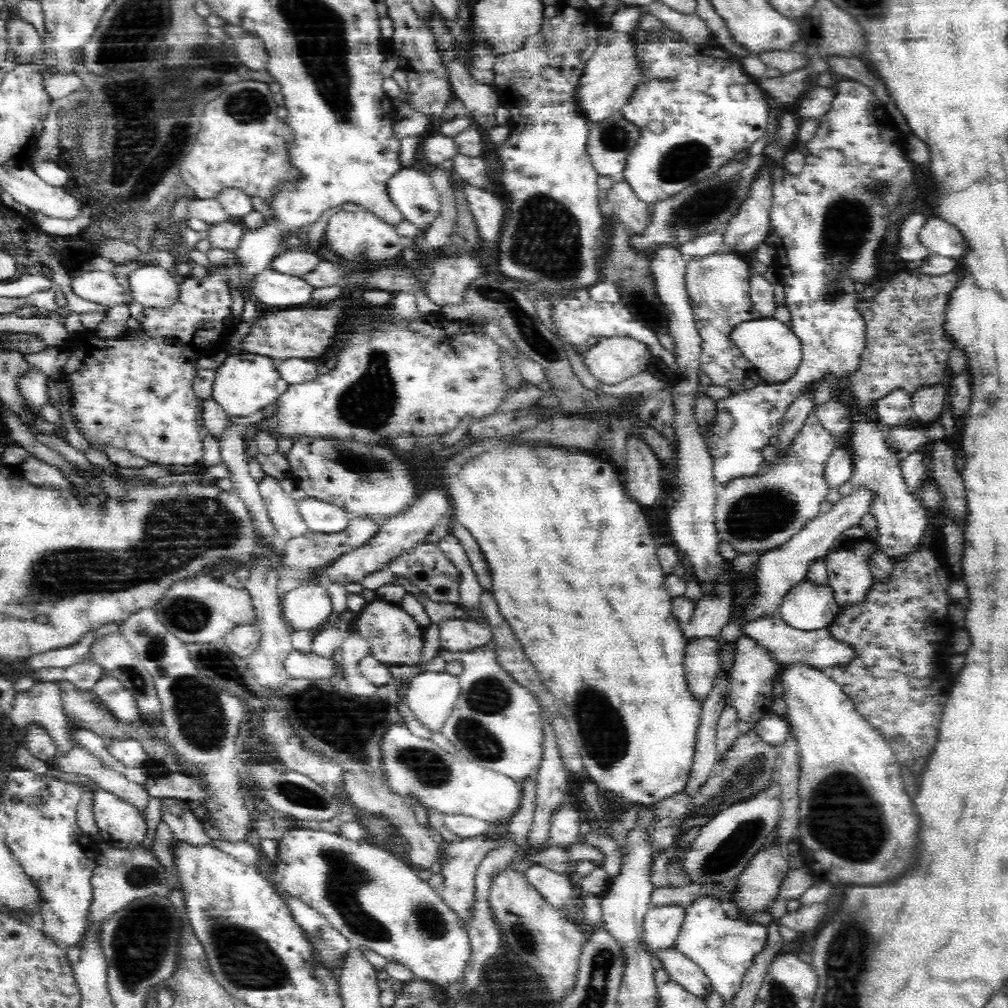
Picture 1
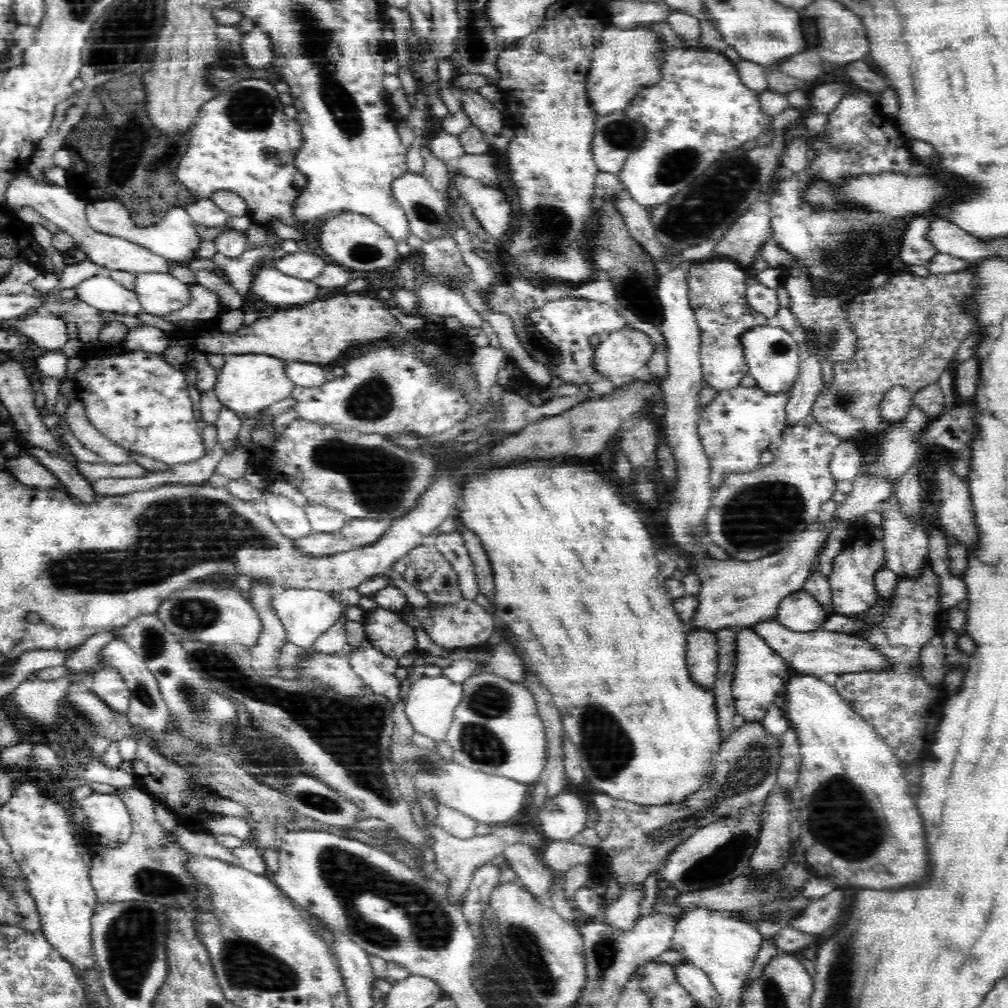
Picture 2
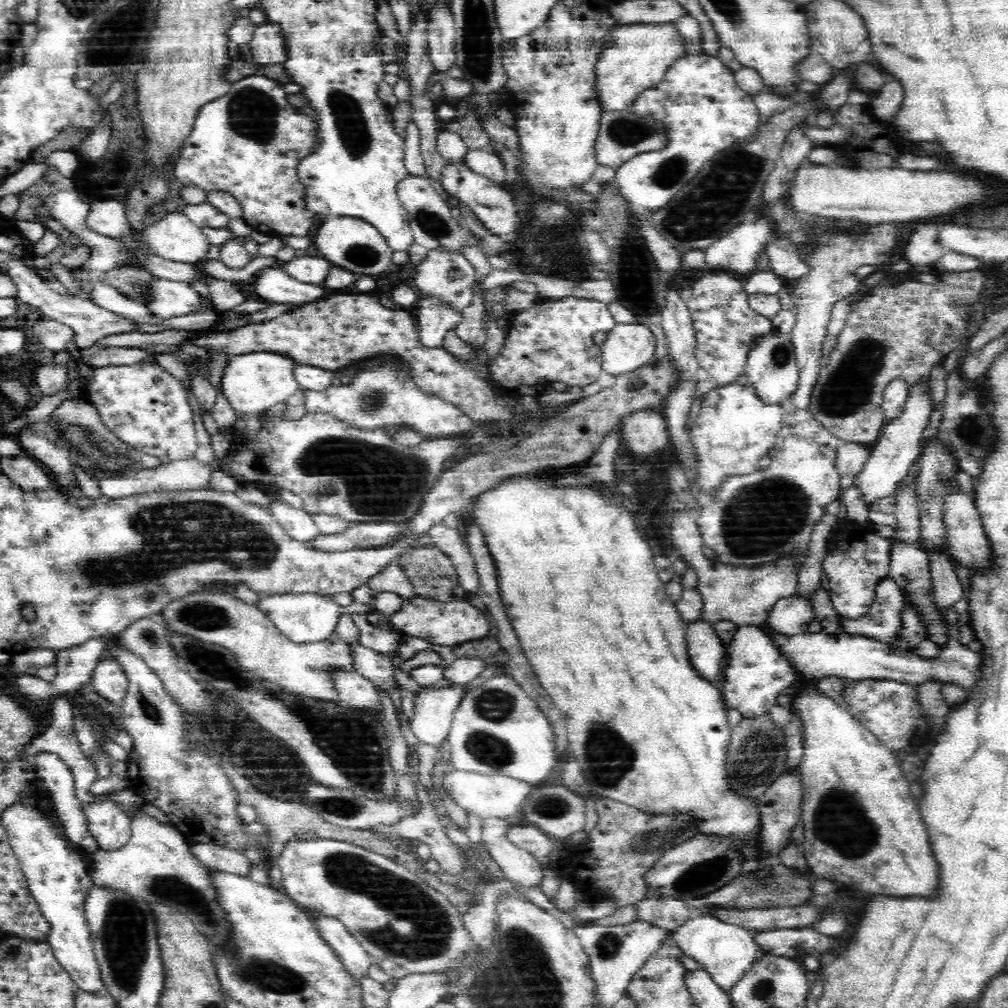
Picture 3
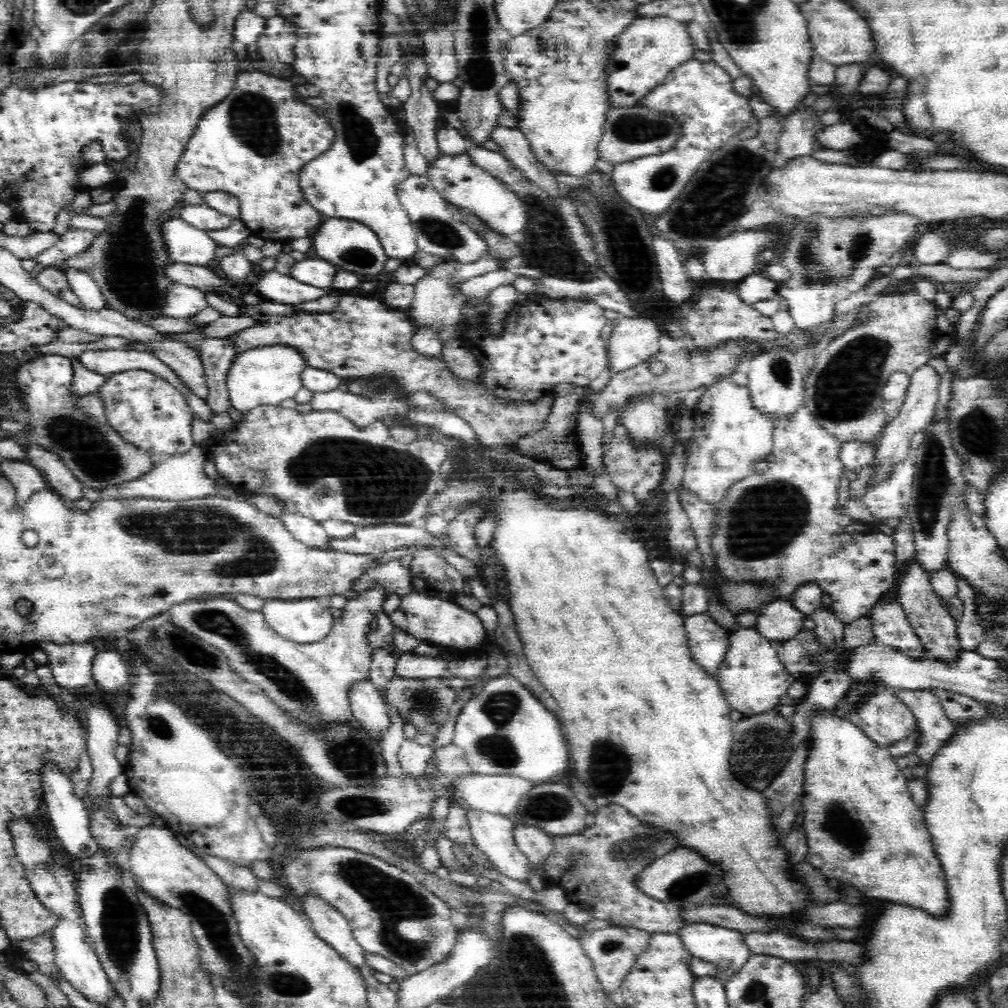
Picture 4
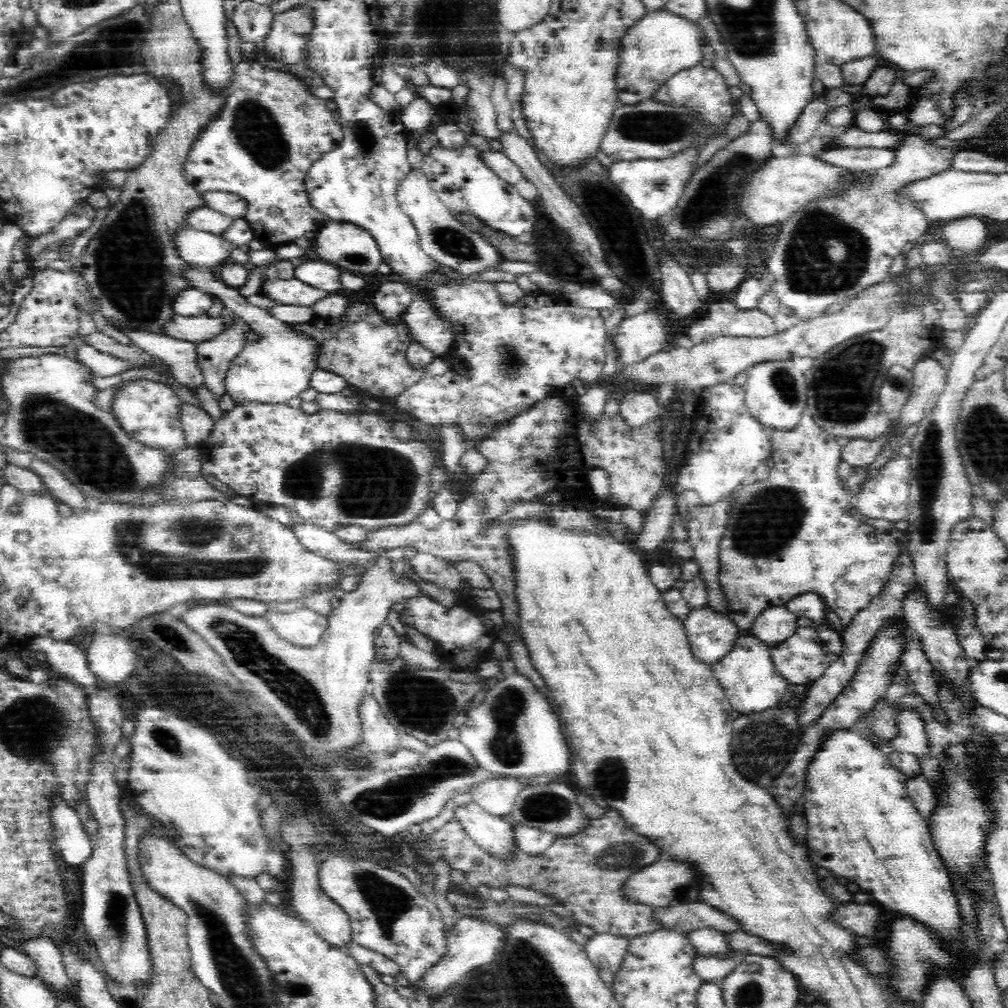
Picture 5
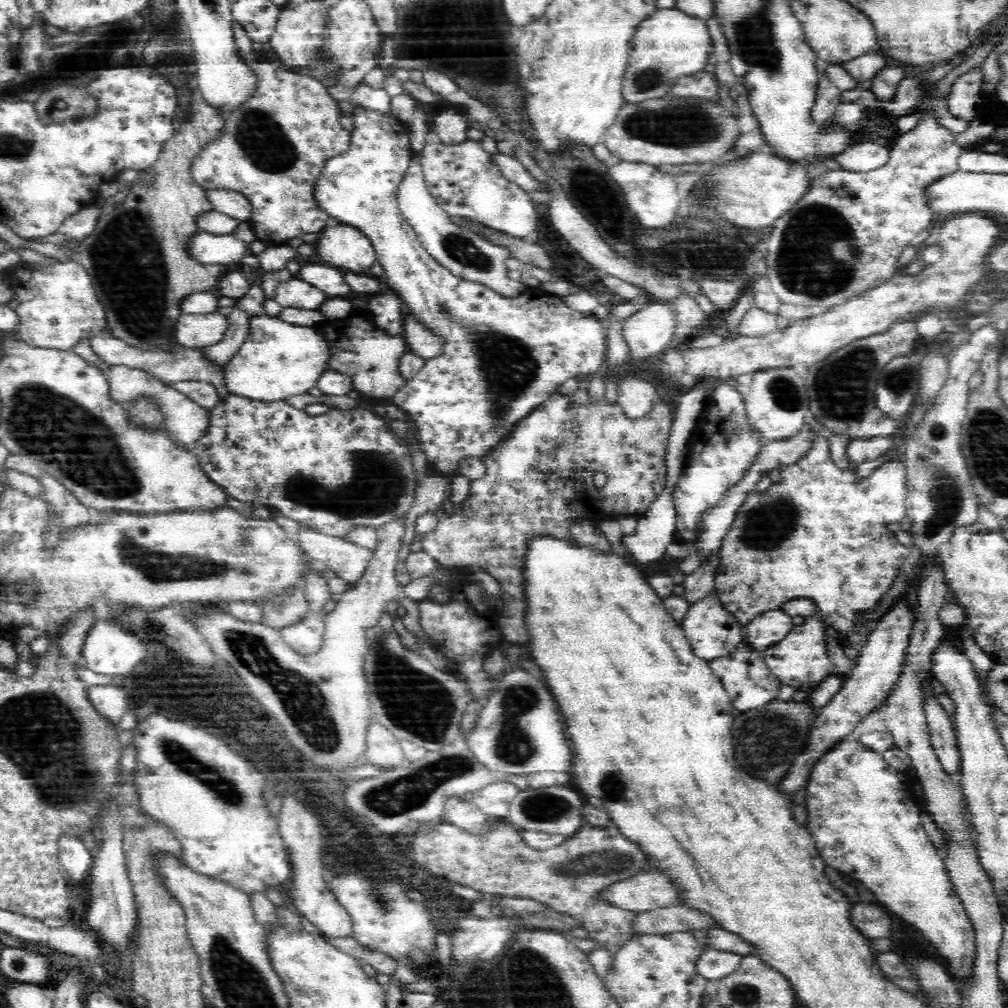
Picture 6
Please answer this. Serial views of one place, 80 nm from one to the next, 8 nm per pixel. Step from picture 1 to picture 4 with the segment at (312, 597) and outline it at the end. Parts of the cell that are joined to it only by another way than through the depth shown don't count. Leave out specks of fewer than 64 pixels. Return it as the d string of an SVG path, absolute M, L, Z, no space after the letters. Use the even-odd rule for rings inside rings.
M322 598L272 599L265 601L261 611L280 636L299 644L326 638L333 626L334 616Z

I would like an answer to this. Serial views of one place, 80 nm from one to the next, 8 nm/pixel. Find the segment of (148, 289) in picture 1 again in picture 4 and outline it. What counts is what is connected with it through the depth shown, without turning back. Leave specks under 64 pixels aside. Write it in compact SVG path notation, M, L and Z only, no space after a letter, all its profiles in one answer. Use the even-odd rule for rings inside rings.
M182 284L168 288L167 300L163 305L163 316L177 319L190 318L209 308L205 292Z

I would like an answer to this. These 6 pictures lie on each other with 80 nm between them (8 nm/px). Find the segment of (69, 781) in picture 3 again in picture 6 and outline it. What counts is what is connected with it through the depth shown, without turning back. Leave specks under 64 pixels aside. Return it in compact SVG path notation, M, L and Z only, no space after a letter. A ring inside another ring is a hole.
M66 838L60 841L61 868L67 878L68 886L75 885L76 881L87 882L89 870L93 861L93 852L88 851L84 842L76 842L76 838Z

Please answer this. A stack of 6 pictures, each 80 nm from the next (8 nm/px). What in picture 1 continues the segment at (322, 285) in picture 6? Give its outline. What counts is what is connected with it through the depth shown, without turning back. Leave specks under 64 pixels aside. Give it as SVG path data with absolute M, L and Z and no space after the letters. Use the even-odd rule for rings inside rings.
M287 248L273 258L270 267L282 274L304 276L314 270L318 262L320 258L312 252L300 248Z

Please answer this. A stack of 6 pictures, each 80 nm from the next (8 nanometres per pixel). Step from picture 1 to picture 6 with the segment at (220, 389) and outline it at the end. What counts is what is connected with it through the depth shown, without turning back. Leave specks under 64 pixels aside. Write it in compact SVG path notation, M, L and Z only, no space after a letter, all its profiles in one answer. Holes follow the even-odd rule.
M262 312L252 316L248 338L223 368L223 378L230 394L268 402L284 400L314 388L329 369L330 358L330 344L321 329L292 325Z

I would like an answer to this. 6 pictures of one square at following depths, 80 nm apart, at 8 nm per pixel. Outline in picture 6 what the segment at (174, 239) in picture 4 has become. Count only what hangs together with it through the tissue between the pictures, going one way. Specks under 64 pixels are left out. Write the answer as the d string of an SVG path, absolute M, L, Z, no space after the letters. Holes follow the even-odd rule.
M203 230L193 234L187 244L188 254L202 264L232 264L250 254L250 243L236 239L233 233L217 235Z

